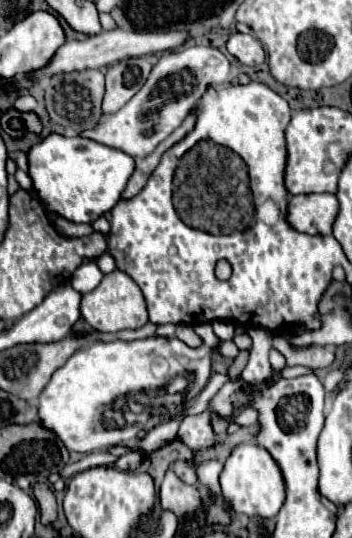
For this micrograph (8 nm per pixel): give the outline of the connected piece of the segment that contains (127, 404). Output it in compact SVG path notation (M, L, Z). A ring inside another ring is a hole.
M150 335L134 341L90 343L78 349L64 367L60 367L40 395L38 419L54 431L70 451L90 453L130 441L138 431L150 431L156 425L180 415L188 401L206 387L210 379L212 347L188 347L178 337ZM184 375L182 391L174 391L170 381Z

